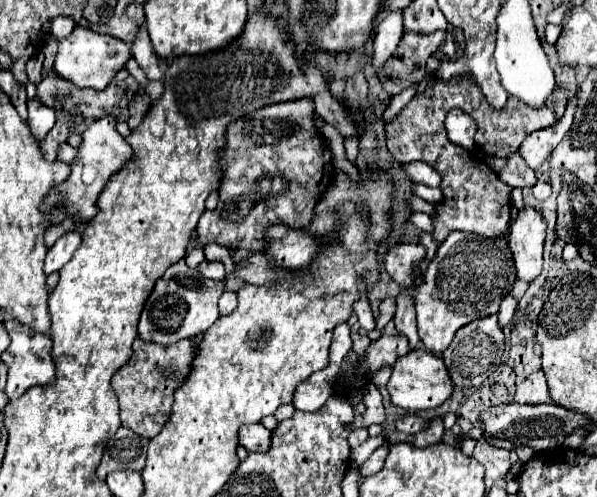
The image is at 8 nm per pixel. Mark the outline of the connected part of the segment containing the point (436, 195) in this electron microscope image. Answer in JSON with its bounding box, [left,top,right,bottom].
[415,185,443,205]

